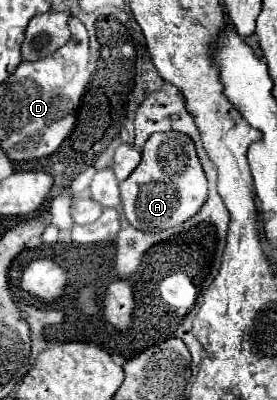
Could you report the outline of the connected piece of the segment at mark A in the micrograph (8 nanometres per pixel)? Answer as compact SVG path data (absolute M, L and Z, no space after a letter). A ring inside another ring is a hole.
M176 131L154 133L142 149L140 165L130 173L126 181L120 183L126 221L132 227L148 233L172 229L192 219L206 203L206 191L208 183L196 157L194 143L190 137Z

